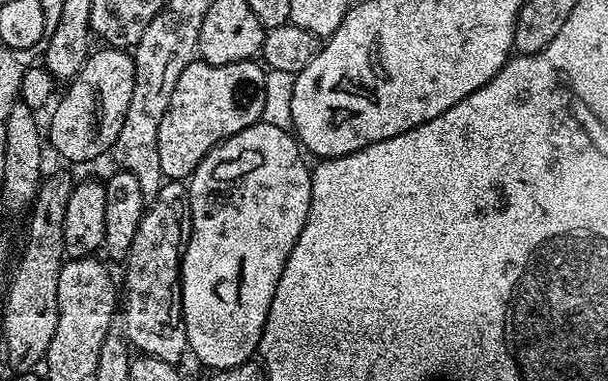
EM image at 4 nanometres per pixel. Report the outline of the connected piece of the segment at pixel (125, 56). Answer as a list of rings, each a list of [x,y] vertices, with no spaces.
[[[104,46],[102,48],[103,51],[95,51],[92,50],[90,54],[88,54],[87,60],[85,61],[85,65],[79,71],[79,74],[75,76],[74,79],[70,80],[67,92],[63,95],[63,100],[60,101],[59,104],[56,102],[54,104],[55,112],[51,115],[51,139],[49,135],[49,143],[55,146],[55,151],[60,155],[63,159],[68,159],[71,163],[87,163],[90,159],[99,159],[103,154],[110,152],[112,148],[115,146],[115,142],[117,141],[117,137],[121,133],[121,125],[125,121],[125,113],[129,109],[129,97],[133,97],[133,77],[135,76],[135,60],[132,58],[130,54],[126,50],[117,48],[117,47],[108,47]]]

